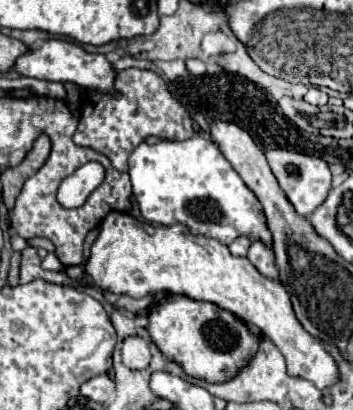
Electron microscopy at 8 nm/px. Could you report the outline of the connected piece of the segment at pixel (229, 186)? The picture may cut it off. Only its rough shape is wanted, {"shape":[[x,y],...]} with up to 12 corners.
{"shape":[[214,141],[140,143],[148,223],[272,245],[260,201]]}

